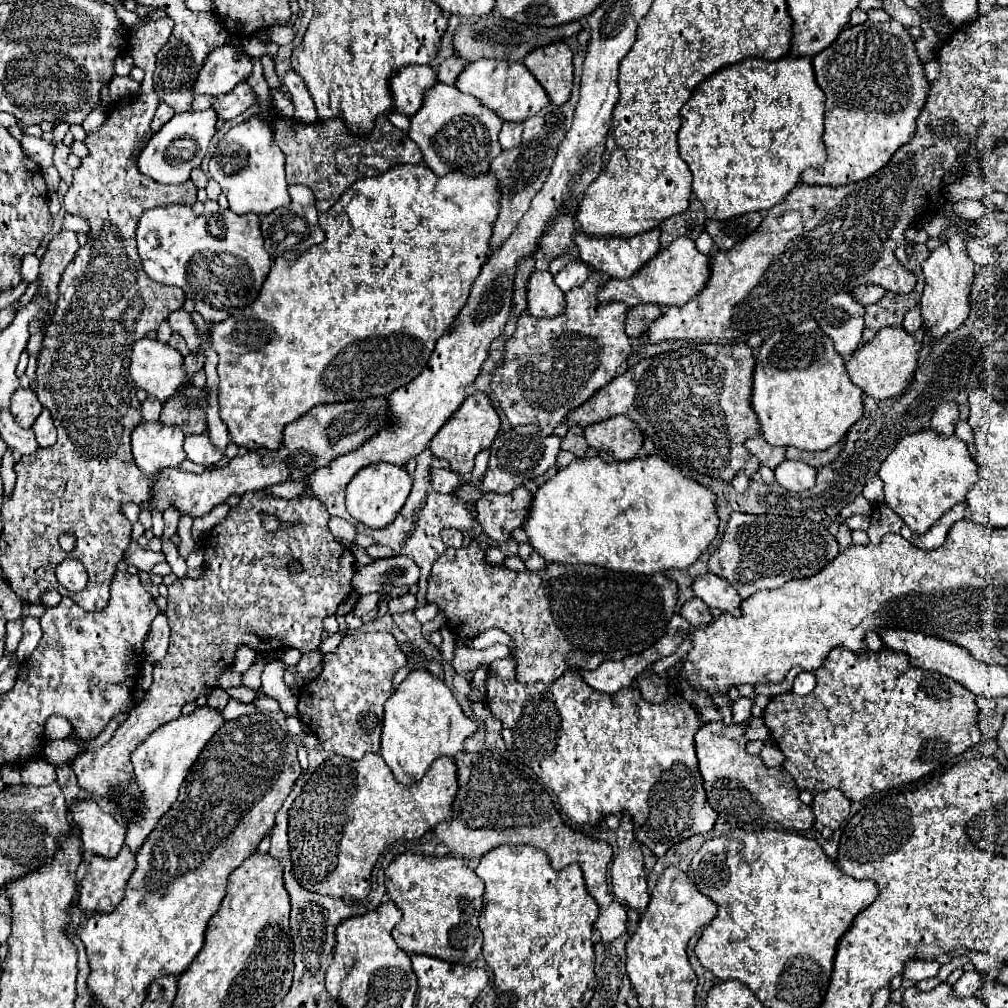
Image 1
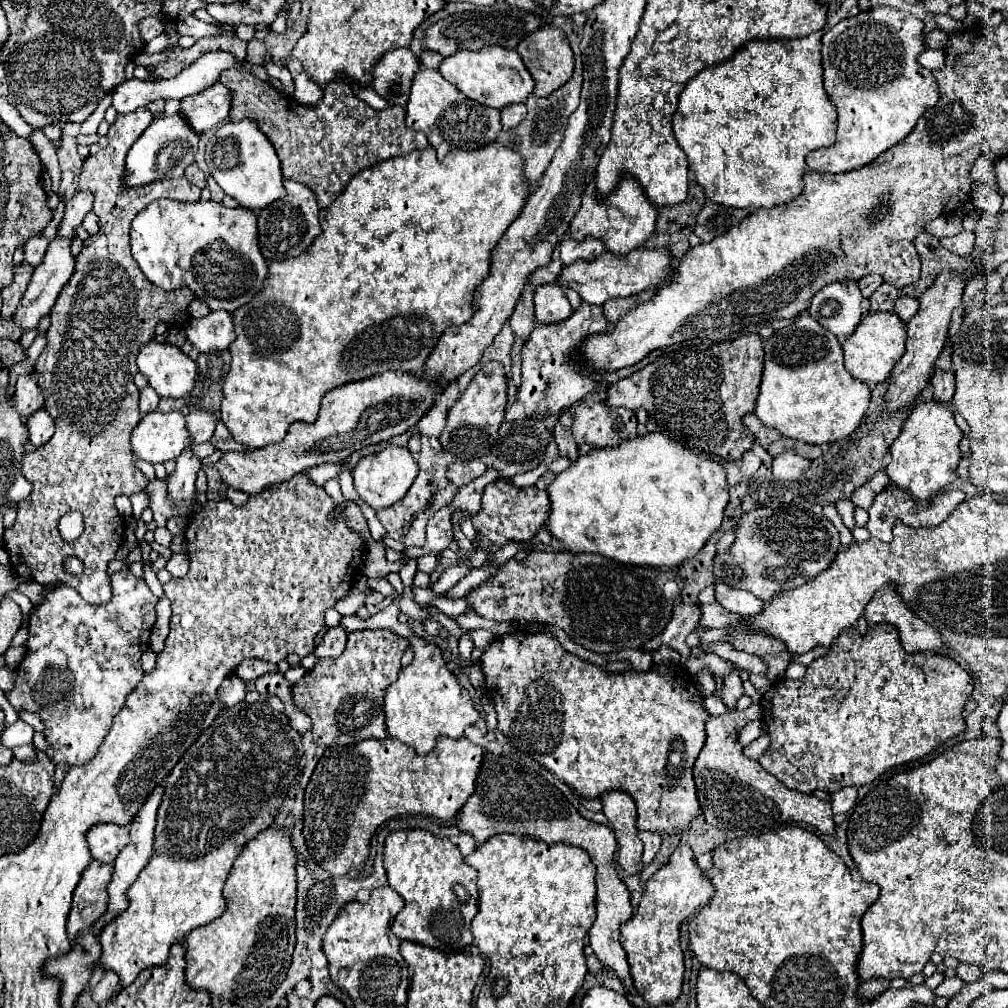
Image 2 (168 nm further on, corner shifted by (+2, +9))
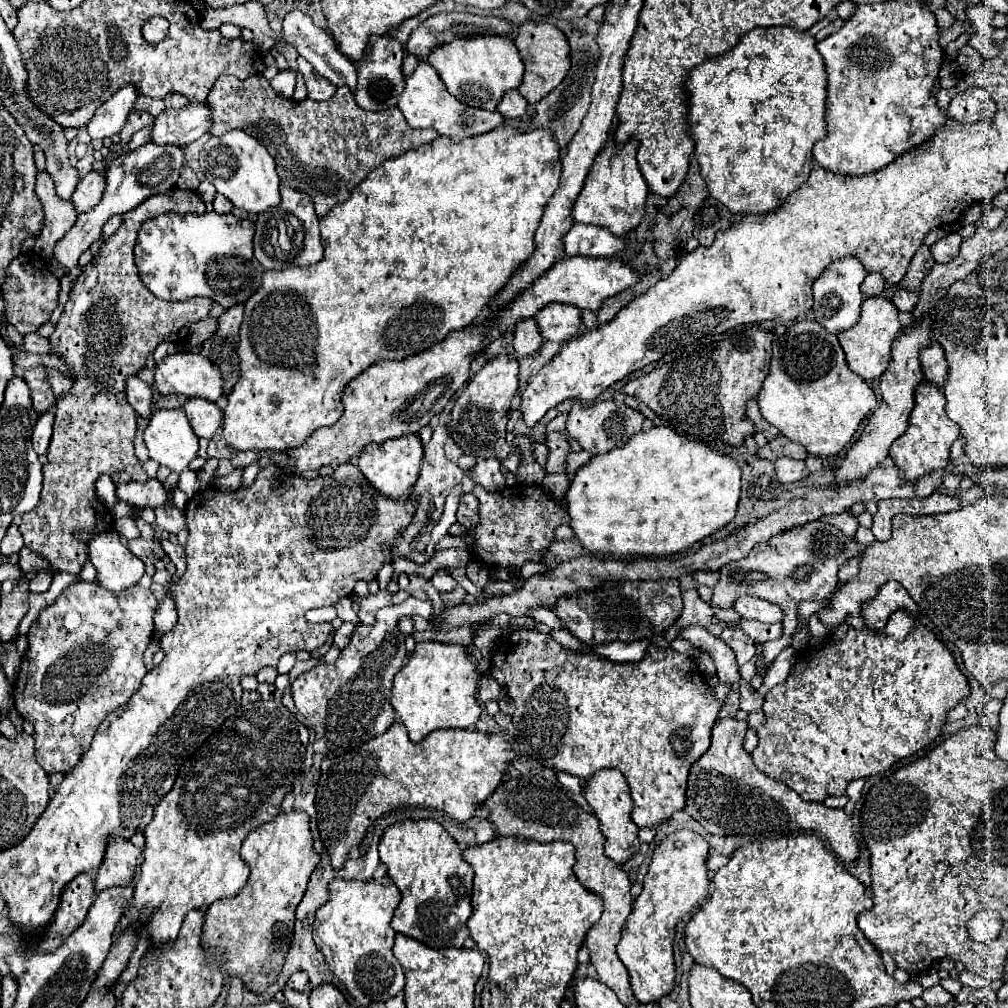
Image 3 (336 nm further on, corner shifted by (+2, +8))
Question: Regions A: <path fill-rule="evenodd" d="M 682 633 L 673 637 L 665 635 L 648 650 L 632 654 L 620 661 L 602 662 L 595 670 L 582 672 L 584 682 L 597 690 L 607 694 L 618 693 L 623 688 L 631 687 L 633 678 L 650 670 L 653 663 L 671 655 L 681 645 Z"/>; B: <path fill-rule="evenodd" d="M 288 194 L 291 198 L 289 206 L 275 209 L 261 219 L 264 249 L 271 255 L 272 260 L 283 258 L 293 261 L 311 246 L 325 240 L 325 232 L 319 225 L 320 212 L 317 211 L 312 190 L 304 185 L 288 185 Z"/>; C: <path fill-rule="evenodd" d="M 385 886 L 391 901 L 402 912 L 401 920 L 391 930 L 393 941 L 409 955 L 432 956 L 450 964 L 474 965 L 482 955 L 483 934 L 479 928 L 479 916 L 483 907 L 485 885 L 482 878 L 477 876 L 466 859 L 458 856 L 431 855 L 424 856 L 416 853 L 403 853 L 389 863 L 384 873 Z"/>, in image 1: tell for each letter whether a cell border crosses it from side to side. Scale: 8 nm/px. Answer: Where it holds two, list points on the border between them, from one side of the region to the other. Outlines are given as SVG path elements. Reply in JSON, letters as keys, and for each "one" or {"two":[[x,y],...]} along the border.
{"A":"one","B":"one","C":"one"}

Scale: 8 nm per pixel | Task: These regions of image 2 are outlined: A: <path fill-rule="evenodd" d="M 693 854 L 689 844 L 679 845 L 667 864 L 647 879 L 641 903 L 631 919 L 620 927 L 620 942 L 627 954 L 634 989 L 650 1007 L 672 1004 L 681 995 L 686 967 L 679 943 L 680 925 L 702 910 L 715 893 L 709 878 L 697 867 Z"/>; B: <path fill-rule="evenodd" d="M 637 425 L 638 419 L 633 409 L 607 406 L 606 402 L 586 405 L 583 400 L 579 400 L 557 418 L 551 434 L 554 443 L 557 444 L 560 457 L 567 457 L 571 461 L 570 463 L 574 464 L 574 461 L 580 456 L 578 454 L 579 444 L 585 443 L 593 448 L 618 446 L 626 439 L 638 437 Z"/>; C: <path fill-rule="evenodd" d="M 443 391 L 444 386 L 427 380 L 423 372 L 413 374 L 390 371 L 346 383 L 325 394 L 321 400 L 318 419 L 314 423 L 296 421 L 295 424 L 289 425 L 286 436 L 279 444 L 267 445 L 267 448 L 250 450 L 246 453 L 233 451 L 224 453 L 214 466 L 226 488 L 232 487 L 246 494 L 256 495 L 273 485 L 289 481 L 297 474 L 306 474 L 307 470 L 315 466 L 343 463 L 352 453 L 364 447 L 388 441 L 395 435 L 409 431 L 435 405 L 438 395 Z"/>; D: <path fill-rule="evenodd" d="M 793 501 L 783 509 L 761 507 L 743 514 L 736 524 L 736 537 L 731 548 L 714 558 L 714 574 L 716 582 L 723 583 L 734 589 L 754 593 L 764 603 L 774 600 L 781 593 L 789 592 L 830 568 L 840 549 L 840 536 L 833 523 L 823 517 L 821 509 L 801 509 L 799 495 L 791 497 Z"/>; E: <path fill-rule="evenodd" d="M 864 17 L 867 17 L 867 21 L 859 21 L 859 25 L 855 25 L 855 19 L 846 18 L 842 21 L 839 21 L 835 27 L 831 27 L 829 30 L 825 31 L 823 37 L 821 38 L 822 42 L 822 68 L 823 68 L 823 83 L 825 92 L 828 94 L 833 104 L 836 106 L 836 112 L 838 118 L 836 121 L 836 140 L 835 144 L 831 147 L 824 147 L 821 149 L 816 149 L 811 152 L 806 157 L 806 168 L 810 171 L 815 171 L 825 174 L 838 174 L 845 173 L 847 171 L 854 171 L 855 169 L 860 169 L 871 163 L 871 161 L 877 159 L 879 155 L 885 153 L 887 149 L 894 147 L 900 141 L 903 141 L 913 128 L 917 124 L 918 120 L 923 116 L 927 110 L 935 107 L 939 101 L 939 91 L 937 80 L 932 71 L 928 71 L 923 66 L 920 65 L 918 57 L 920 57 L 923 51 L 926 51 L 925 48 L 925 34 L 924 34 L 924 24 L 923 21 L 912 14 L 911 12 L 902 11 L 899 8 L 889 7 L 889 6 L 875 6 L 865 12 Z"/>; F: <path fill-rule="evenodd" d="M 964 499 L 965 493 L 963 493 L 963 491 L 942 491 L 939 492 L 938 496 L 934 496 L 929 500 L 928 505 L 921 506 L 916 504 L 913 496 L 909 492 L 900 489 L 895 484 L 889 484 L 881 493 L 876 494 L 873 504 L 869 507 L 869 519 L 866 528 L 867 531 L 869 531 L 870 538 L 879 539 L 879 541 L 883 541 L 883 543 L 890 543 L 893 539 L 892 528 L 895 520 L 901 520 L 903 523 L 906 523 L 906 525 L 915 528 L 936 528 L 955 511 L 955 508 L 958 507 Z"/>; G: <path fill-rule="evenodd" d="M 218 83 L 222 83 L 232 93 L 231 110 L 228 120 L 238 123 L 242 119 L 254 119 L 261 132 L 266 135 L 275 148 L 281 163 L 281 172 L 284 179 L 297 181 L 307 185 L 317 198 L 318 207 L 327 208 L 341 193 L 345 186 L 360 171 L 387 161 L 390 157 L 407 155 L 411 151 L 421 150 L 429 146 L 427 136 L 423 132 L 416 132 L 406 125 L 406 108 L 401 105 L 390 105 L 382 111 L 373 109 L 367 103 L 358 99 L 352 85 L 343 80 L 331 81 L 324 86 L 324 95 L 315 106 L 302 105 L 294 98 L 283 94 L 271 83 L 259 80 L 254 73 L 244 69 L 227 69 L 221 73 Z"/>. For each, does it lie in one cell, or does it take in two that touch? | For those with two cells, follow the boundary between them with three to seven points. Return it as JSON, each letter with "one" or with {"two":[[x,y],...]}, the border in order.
{"A":"one","B":{"two":[[569,409],[572,415],[570,430],[572,437],[578,444]]},"C":"one","D":"one","E":"one","F":"one","G":"one"}

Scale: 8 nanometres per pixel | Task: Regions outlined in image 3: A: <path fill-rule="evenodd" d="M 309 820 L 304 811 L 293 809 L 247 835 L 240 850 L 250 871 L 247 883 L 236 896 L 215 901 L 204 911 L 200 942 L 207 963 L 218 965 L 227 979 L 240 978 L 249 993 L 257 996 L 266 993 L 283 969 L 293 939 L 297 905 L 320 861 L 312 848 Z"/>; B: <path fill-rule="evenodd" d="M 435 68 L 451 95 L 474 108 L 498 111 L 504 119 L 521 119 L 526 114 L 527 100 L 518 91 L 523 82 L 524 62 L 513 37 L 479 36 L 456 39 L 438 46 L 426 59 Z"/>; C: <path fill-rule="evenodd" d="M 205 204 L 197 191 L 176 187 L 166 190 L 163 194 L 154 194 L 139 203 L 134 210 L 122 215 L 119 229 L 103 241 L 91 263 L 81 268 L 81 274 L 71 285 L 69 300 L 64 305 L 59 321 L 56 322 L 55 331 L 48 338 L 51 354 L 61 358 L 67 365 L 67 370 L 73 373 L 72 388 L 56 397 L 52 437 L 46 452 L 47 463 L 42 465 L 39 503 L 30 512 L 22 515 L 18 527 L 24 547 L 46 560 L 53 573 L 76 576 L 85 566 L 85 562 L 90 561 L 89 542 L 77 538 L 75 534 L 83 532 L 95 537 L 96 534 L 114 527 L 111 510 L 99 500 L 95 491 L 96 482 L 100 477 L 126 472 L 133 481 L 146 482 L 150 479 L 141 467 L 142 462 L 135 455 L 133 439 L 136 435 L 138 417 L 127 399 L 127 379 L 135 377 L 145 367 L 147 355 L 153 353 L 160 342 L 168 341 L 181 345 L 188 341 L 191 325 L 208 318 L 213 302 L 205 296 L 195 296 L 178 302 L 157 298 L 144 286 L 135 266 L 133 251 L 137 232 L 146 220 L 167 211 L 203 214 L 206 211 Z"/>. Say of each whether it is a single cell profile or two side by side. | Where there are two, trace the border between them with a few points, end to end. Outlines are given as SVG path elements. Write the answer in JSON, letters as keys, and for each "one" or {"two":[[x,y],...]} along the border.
{"A":"one","B":{"two":[[517,89],[506,92],[498,102],[496,110]]},"C":"one"}

